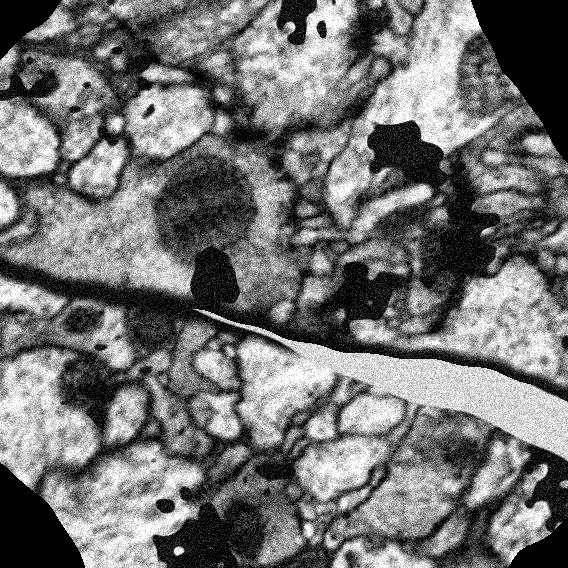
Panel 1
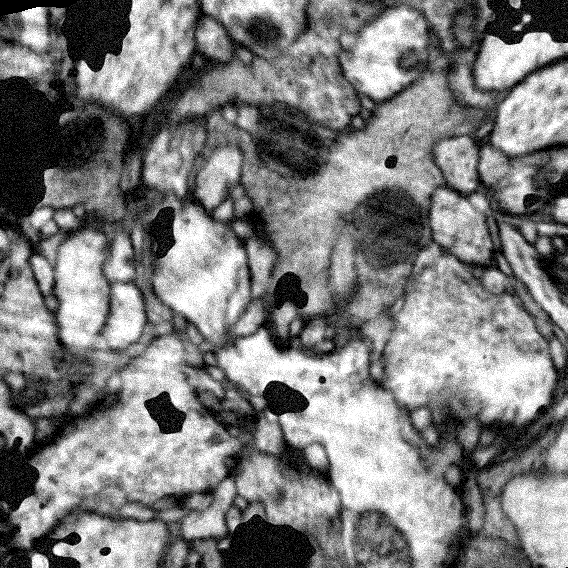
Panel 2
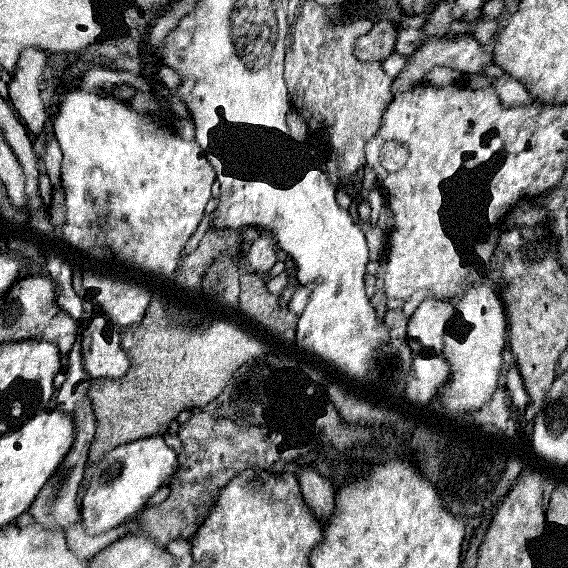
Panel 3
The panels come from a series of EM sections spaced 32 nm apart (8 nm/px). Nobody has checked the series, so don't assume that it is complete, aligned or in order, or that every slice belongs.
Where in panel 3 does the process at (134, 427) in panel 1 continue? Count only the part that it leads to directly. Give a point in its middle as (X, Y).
(320, 496)

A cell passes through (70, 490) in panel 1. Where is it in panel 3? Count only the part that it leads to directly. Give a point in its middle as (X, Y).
(388, 563)

